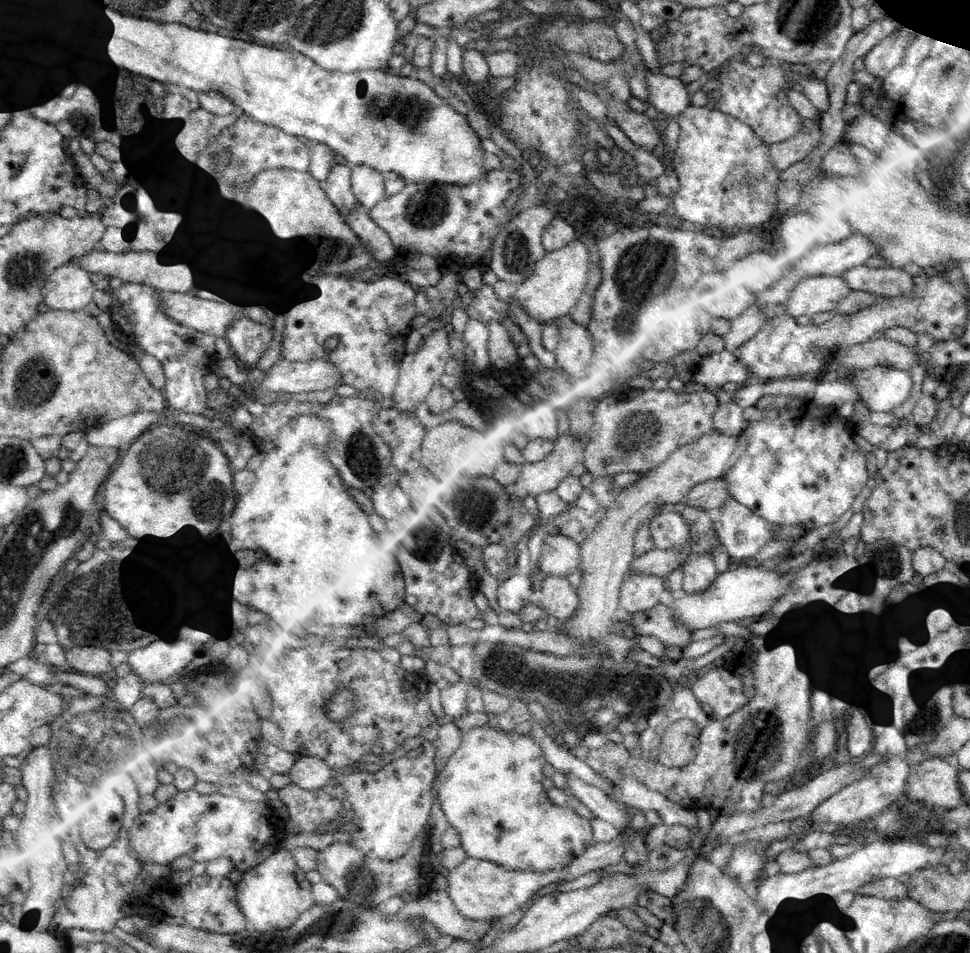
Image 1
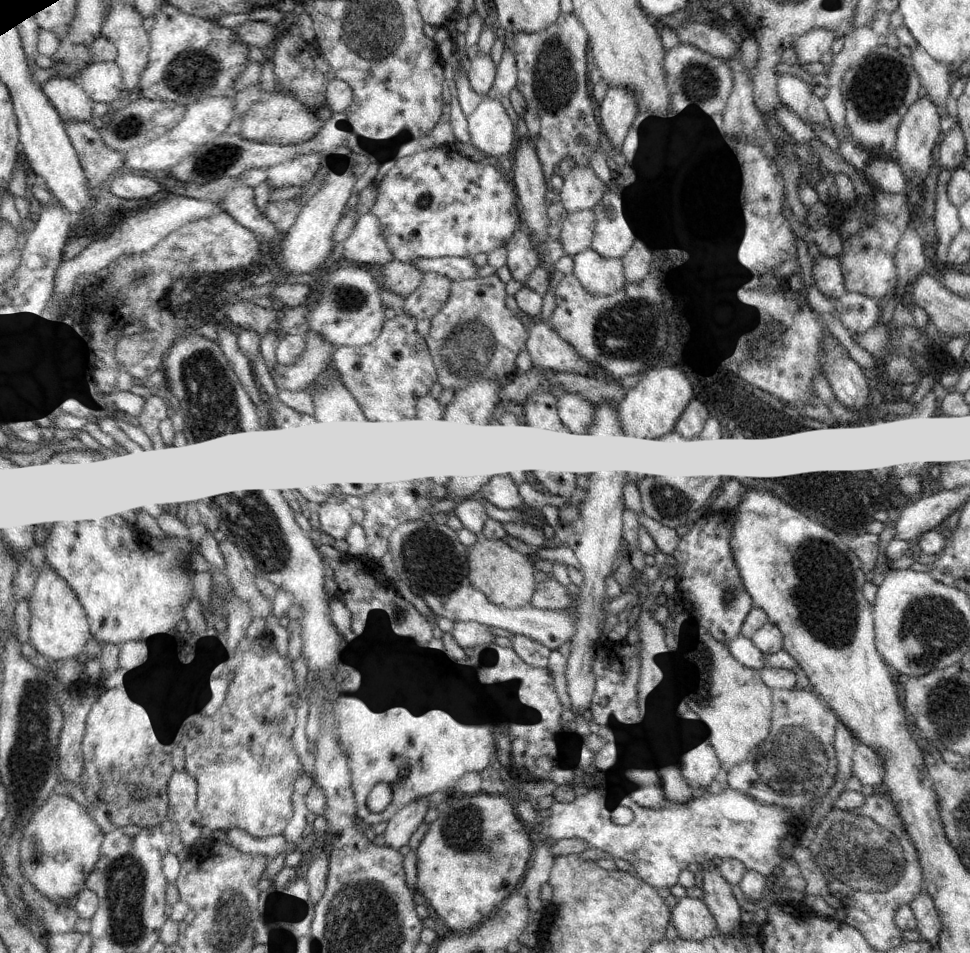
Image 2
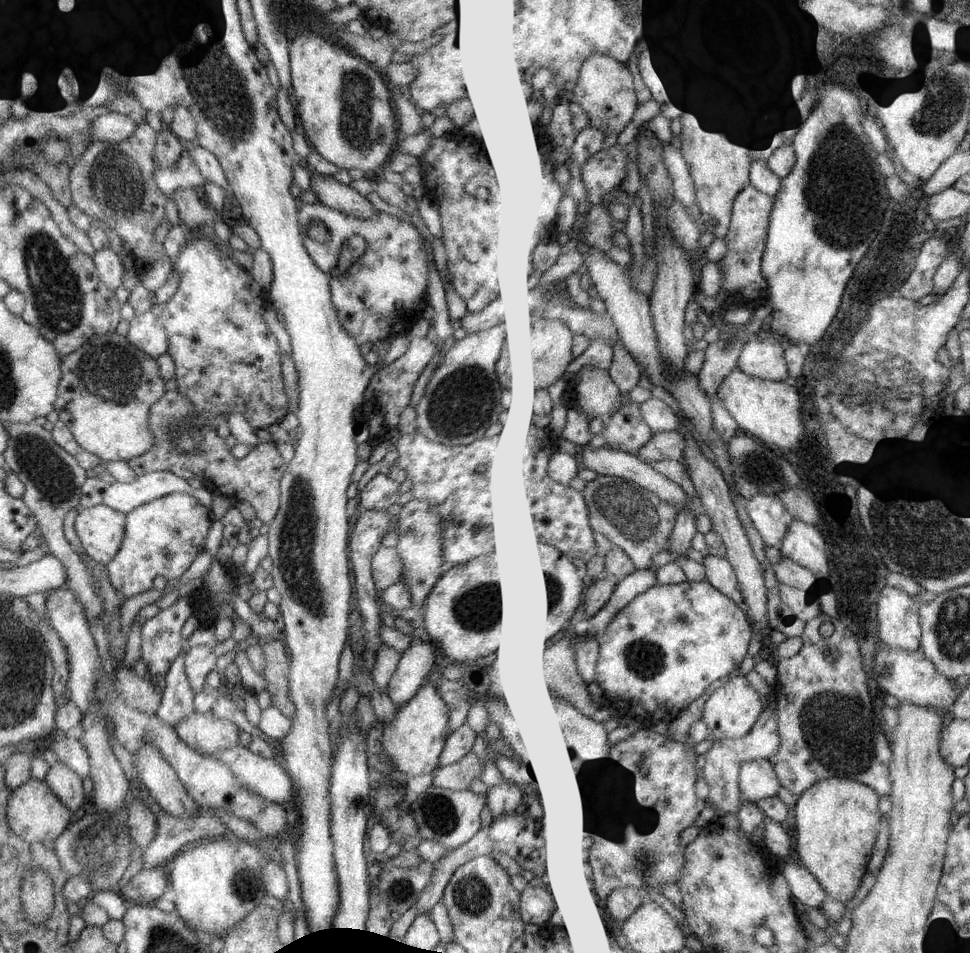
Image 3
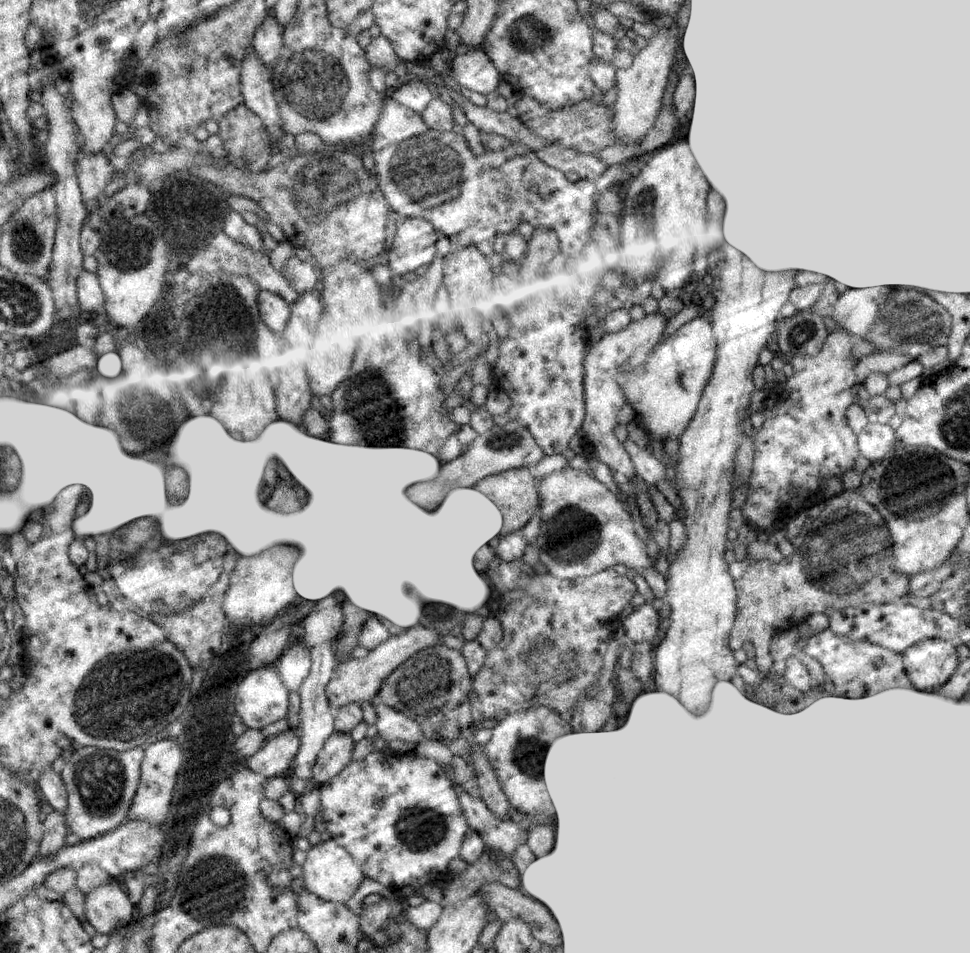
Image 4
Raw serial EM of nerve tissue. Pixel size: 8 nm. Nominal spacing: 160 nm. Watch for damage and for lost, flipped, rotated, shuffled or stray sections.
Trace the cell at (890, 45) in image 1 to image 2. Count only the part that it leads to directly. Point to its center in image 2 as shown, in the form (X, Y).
(812, 45)

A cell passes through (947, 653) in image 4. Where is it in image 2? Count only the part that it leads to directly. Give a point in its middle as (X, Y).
(59, 627)

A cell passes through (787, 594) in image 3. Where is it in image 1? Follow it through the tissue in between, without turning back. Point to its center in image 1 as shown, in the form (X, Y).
(813, 295)

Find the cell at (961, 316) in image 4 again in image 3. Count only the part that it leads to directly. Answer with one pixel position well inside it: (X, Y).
(113, 128)

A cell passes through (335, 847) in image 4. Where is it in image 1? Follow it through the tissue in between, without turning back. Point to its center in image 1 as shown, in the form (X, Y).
(881, 390)

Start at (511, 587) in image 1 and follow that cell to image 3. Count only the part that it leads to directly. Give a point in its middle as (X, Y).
(377, 495)

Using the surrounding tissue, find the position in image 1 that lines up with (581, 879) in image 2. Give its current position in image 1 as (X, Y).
(115, 390)

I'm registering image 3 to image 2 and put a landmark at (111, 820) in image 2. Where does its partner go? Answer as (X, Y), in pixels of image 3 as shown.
(81, 368)

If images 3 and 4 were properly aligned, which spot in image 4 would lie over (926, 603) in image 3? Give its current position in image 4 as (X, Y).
(130, 762)

